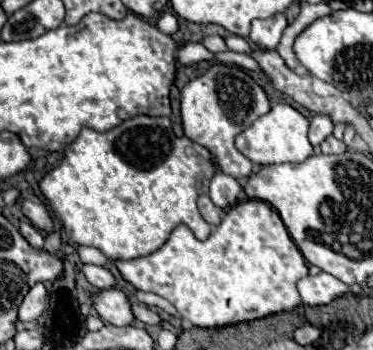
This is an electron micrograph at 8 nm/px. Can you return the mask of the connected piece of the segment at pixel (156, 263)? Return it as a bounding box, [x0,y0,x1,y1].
[114,200,308,328]

